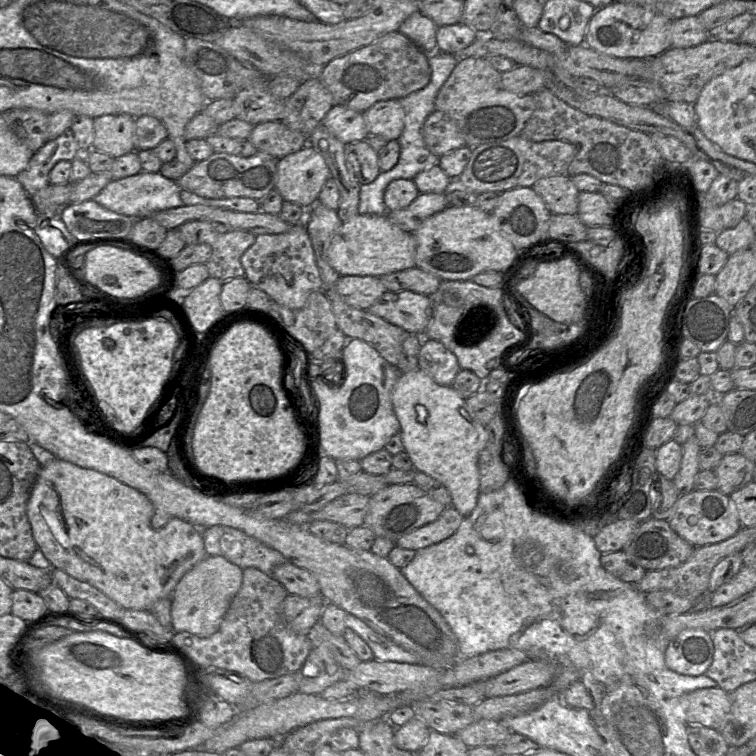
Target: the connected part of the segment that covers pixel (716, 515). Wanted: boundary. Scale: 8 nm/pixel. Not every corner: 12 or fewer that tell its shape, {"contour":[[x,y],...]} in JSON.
{"contour":[[719,490],[679,496],[666,519],[694,547],[742,527]]}

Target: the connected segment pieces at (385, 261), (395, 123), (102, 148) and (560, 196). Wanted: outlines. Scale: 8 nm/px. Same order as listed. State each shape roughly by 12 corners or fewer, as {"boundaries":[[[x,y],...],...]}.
{"boundaries":[[[387,215],[342,223],[327,251],[340,276],[415,267],[416,241]],[[400,99],[363,112],[369,135],[398,140],[405,112]],[[94,118],[92,149],[118,158],[134,151],[135,118]],[[569,175],[532,188],[552,214],[578,213],[579,190]]]}

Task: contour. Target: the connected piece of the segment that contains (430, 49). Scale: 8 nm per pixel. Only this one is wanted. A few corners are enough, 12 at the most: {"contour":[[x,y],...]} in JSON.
{"contour":[[417,11],[398,31],[423,51],[437,51],[434,21]]}

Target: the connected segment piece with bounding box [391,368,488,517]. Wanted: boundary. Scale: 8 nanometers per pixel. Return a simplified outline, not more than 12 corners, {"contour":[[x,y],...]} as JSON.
{"contour":[[419,368],[391,399],[413,469],[468,517],[486,426]]}

